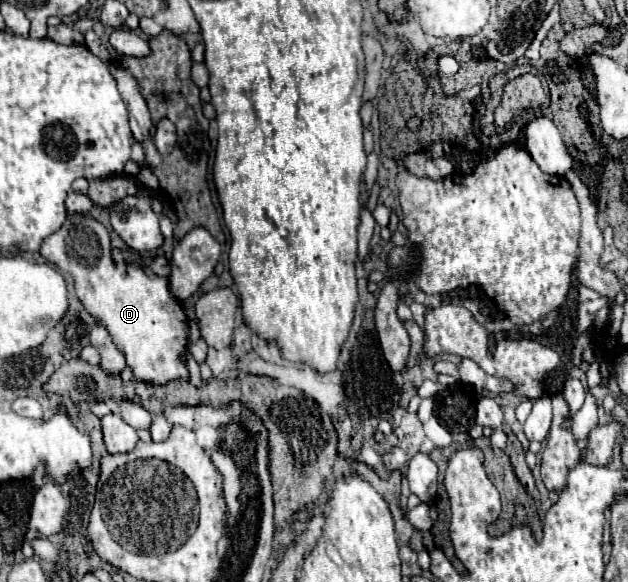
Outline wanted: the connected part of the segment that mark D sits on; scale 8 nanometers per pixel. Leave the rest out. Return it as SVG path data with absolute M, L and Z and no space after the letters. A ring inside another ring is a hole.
M68 215L66 223L50 237L46 237L40 245L40 255L54 263L60 271L68 271L74 277L76 283L76 295L84 303L86 311L102 323L108 333L112 335L118 349L126 355L128 367L134 371L136 379L148 381L148 383L168 383L172 379L188 379L188 371L182 363L182 353L188 341L188 323L186 315L180 307L180 303L172 297L168 279L164 277L148 277L148 273L136 265L114 265L112 253L110 253L110 235L108 229L90 215Z

